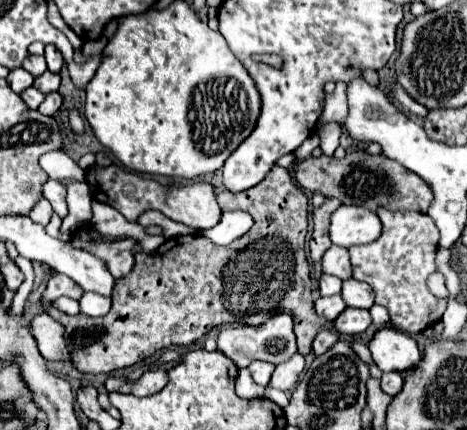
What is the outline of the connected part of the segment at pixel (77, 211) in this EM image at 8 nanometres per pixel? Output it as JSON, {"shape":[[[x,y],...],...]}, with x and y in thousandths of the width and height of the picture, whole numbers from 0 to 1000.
{"shape":[[[184,421],[152,423],[143,433],[141,470],[146,502],[133,512],[131,537],[150,540],[156,521],[193,514],[197,507],[197,447]]]}

